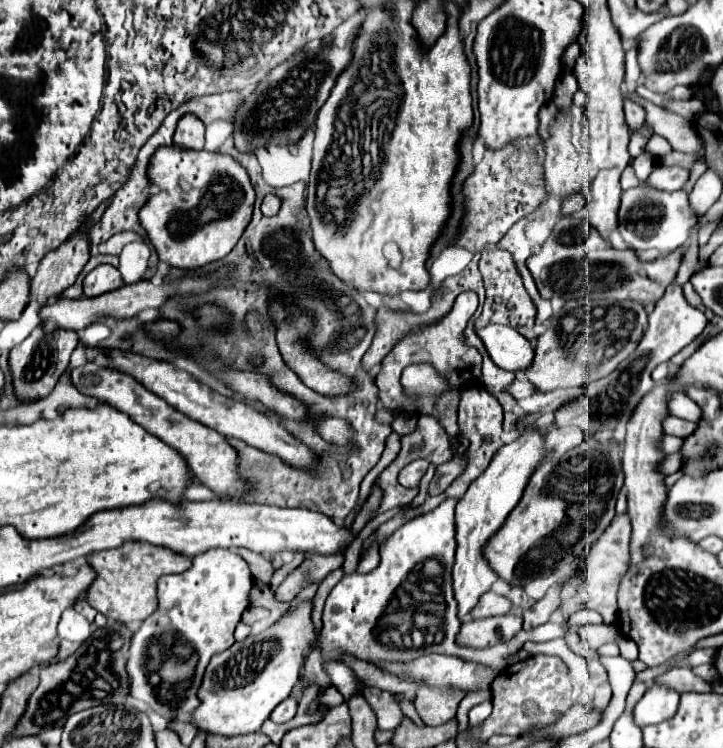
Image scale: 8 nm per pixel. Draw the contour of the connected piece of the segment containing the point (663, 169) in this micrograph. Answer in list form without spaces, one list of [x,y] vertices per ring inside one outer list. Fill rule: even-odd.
[[[659,166],[645,182],[657,190],[681,190],[685,182],[689,180],[689,170],[683,170],[681,166]]]

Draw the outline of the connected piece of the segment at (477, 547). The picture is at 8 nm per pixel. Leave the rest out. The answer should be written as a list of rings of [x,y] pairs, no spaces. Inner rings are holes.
[[[541,426],[523,432],[517,440],[501,446],[495,454],[487,470],[471,482],[465,496],[459,500],[455,510],[455,522],[457,522],[457,556],[453,566],[453,592],[457,600],[457,614],[461,620],[467,620],[465,616],[477,606],[479,598],[491,588],[491,584],[497,580],[497,574],[491,572],[489,564],[483,558],[483,546],[491,534],[495,534],[509,512],[517,506],[521,500],[521,494],[533,474],[533,470],[551,454],[547,450],[547,434]]]

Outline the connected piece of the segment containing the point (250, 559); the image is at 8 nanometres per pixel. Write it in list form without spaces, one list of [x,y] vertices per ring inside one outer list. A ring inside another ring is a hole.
[[[237,548],[235,552],[247,560],[247,564],[251,566],[251,574],[253,574],[255,580],[261,580],[265,584],[271,580],[273,566],[271,566],[271,562],[265,556],[255,554],[255,552],[249,552],[249,550],[243,550],[243,548]]]

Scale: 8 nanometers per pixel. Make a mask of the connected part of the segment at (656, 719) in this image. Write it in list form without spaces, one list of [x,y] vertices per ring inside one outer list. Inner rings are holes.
[[[653,684],[635,704],[635,724],[639,728],[647,724],[659,724],[669,716],[675,716],[677,706],[679,706],[679,692],[667,686]]]

